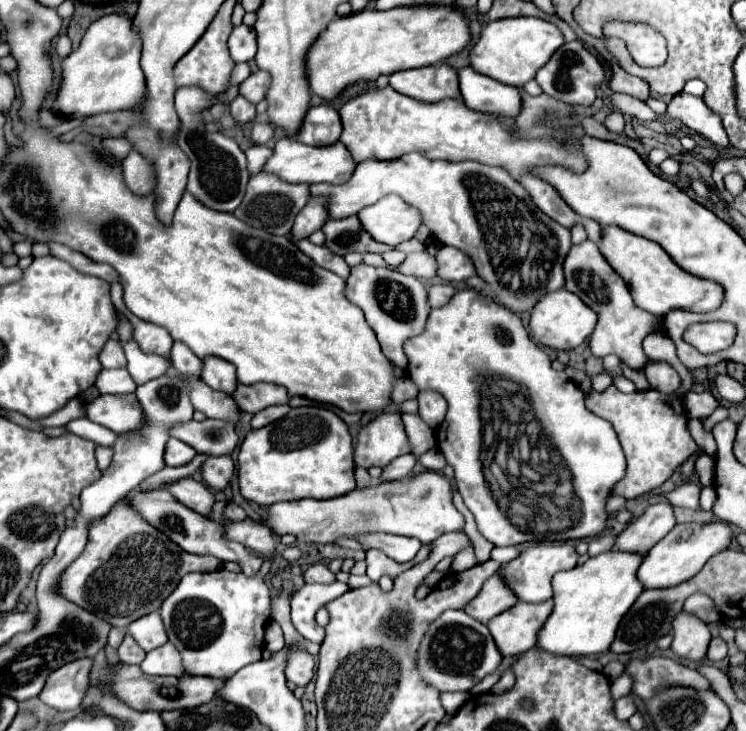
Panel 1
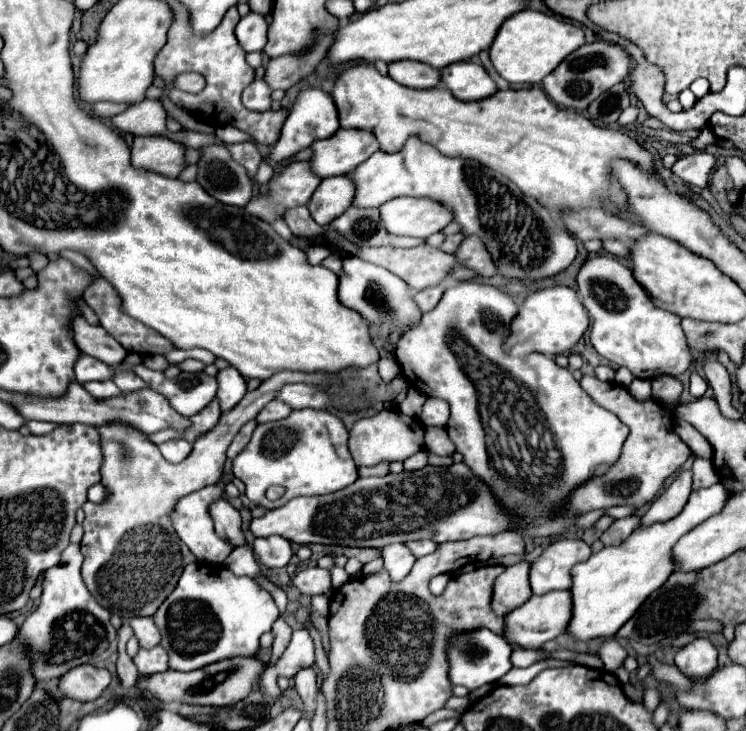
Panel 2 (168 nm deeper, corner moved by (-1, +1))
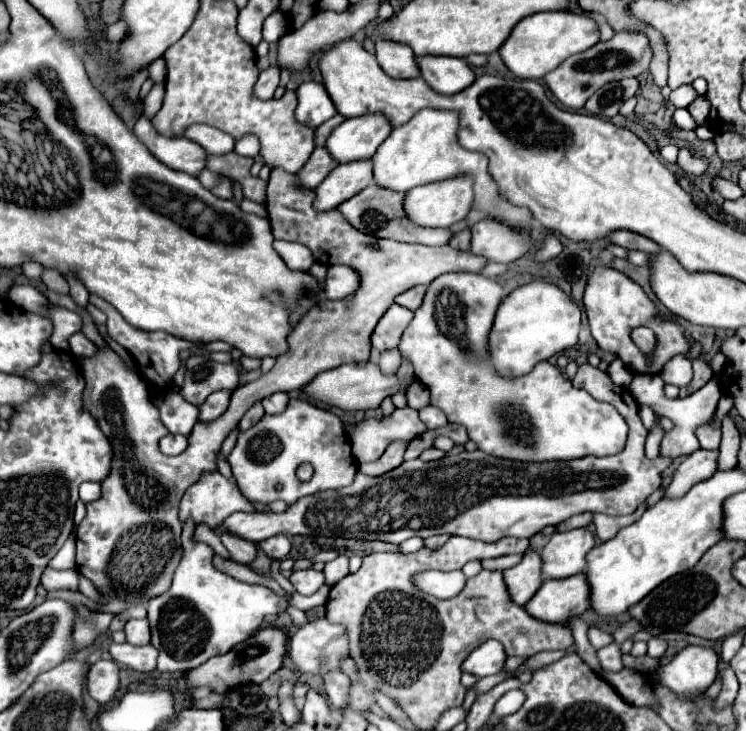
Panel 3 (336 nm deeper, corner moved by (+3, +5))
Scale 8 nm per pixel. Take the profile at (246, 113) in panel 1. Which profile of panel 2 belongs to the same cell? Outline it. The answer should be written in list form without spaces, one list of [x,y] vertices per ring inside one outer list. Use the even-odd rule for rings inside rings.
[[[254,80],[250,86],[244,88],[242,92],[242,104],[248,110],[256,110],[256,112],[264,112],[270,110],[270,88],[266,86],[264,80]]]

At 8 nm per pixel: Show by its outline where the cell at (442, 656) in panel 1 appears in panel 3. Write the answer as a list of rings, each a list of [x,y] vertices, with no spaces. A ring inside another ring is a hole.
[[[488,640],[484,644],[480,644],[462,664],[464,672],[472,672],[478,678],[482,676],[492,676],[498,674],[502,670],[506,662],[506,652],[502,648],[500,642],[496,640]]]

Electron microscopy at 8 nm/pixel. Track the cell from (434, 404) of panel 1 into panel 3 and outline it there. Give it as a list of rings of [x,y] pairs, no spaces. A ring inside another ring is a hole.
[[[432,404],[420,410],[420,420],[422,420],[430,430],[434,430],[434,428],[442,428],[442,426],[448,424],[444,412],[440,412],[440,408],[436,408],[436,406],[432,406]]]

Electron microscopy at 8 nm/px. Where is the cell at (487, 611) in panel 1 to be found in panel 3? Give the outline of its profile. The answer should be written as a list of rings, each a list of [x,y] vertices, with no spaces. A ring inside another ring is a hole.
[[[528,552],[528,554],[524,554],[520,564],[516,564],[514,568],[508,568],[504,572],[508,592],[516,604],[524,606],[542,586],[544,576],[540,576],[540,564],[542,564],[540,554]]]

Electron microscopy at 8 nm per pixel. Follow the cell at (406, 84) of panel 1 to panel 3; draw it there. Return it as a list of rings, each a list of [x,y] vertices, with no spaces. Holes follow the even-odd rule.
[[[392,40],[376,42],[376,58],[382,64],[382,70],[392,78],[416,78],[418,66],[416,56],[408,44],[394,44]]]

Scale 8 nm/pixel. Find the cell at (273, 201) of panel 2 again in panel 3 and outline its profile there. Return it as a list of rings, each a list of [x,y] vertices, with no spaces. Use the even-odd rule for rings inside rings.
[[[320,146],[312,152],[306,166],[298,172],[298,178],[300,178],[302,186],[316,188],[334,168],[336,168],[336,160],[332,160],[332,156],[328,156],[328,150],[324,146]]]

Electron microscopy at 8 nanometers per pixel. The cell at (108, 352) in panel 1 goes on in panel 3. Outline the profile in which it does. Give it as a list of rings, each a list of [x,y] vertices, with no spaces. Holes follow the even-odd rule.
[[[48,304],[48,318],[50,318],[52,324],[54,324],[50,342],[52,342],[56,348],[68,350],[68,338],[70,338],[74,332],[80,332],[80,328],[82,328],[82,318],[80,318],[76,312],[66,310],[66,308],[62,308],[62,306],[56,306],[56,304]]]

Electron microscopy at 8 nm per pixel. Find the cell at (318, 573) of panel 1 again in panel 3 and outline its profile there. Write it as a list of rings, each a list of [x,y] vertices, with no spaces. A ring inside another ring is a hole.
[[[308,568],[308,570],[300,570],[300,572],[292,572],[290,582],[298,594],[308,596],[308,594],[314,594],[324,584],[324,574]]]

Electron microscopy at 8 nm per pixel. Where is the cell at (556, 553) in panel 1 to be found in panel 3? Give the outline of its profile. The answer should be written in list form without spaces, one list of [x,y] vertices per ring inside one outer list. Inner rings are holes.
[[[588,528],[552,534],[542,550],[544,578],[568,578],[580,574],[586,564],[586,554],[594,548],[594,534],[590,540]]]

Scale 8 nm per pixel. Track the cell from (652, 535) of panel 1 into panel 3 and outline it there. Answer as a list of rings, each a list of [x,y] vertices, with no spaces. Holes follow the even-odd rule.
[[[704,448],[686,456],[684,462],[674,472],[672,484],[666,488],[666,496],[680,498],[694,484],[708,480],[718,470],[716,460],[718,460],[718,450],[704,450]]]

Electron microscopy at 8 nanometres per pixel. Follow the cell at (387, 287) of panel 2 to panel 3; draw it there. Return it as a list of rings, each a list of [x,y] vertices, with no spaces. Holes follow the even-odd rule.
[[[330,266],[328,276],[324,282],[324,296],[330,300],[342,300],[356,292],[358,276],[348,266]]]

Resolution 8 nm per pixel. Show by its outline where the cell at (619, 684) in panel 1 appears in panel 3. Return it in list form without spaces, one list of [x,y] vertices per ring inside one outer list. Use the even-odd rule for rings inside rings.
[[[654,636],[654,638],[648,640],[648,656],[652,656],[652,658],[662,658],[664,652],[666,652],[666,648],[668,648],[666,640],[662,640],[658,636]]]

